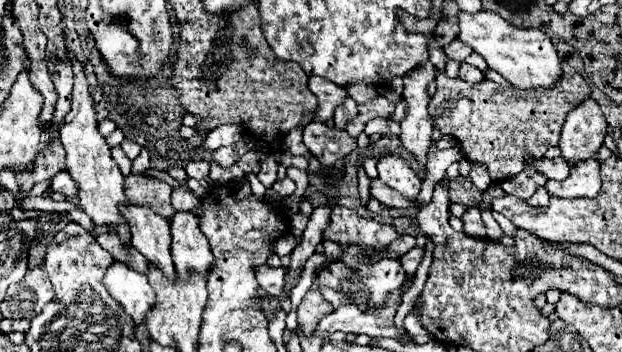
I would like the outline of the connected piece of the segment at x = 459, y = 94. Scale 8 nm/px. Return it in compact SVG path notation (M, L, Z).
M438 44L430 48L430 62L436 68L438 84L438 90L430 100L430 116L434 128L438 128L442 134L454 136L460 142L462 154L470 162L486 164L492 180L498 182L522 172L526 156L542 158L550 146L556 146L568 112L592 94L586 80L568 64L562 66L566 80L562 80L558 88L550 88L550 92L522 92L512 86L504 88L488 78L478 84L466 84L464 80L448 78L446 56Z

